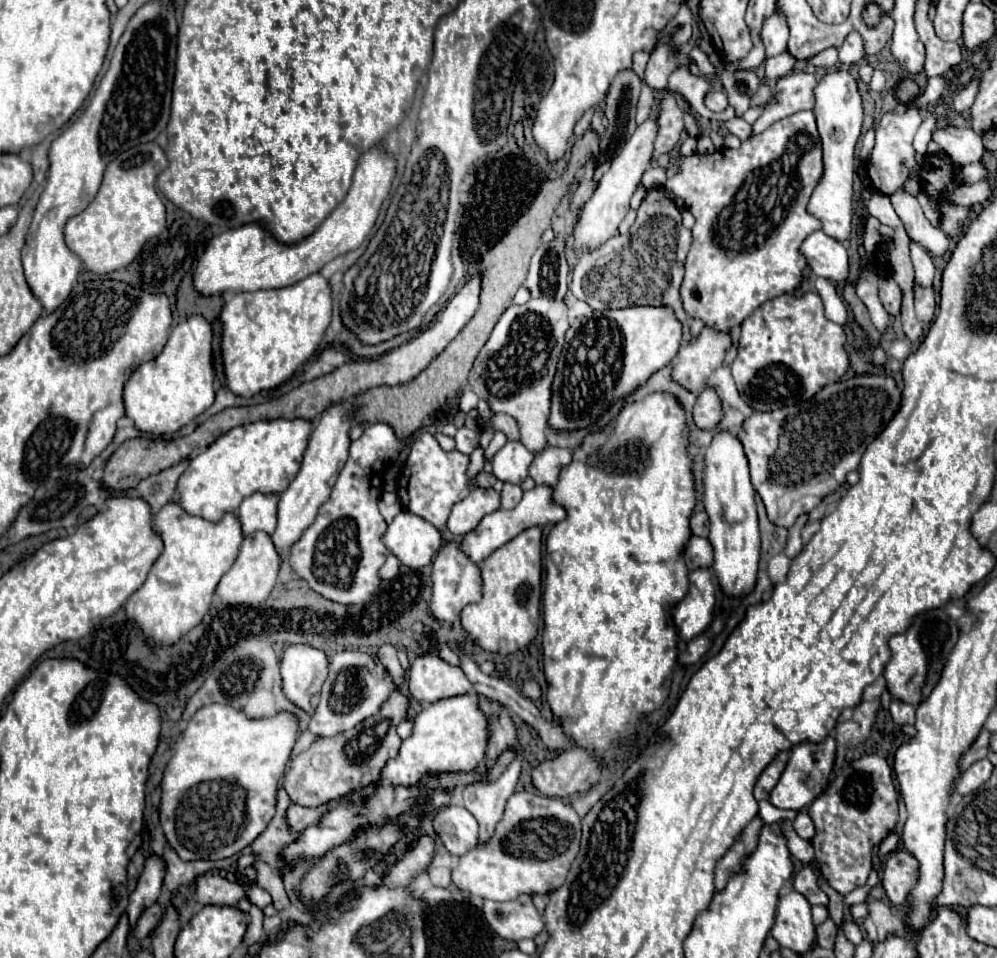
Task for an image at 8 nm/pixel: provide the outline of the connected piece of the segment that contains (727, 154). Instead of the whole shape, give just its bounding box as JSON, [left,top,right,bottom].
[665,110,823,332]

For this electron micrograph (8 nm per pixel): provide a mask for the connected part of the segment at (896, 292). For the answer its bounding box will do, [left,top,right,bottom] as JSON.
[879,278,901,316]

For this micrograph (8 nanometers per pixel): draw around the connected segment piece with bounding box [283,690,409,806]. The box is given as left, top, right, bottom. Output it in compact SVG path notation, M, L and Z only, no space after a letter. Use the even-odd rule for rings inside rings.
M393 690L375 716L359 722L347 732L341 732L339 736L315 740L309 750L301 752L293 760L291 770L283 778L283 786L291 802L299 806L319 806L351 792L353 788L375 782L383 764L399 752L397 724L407 716L407 708L407 696L403 696L399 690Z

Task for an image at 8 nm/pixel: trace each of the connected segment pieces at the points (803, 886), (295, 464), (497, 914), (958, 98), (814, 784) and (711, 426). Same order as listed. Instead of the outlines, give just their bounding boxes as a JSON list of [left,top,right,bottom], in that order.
[[793,866,829,906],[175,418,311,522],[483,894,543,940],[953,78,981,114],[769,736,835,812],[693,386,723,430]]

